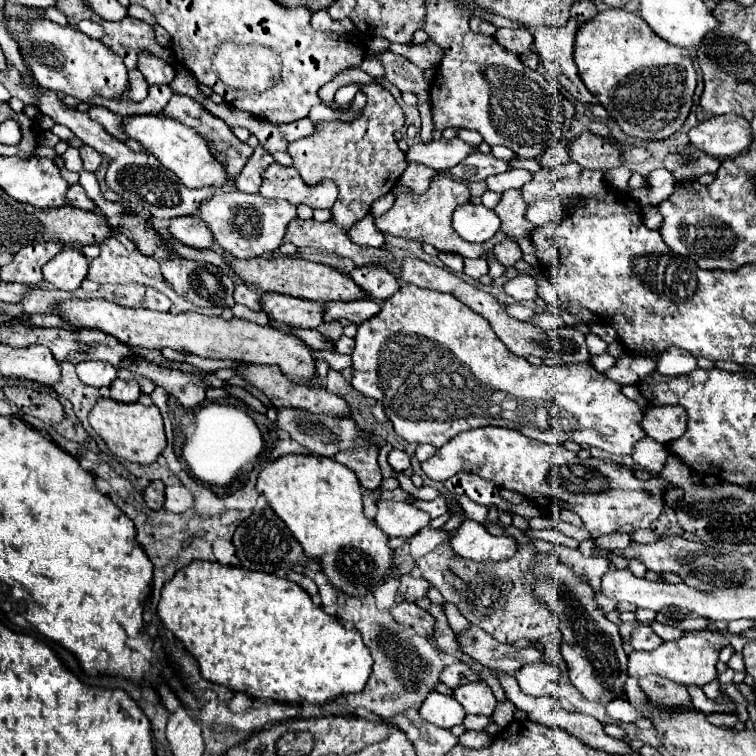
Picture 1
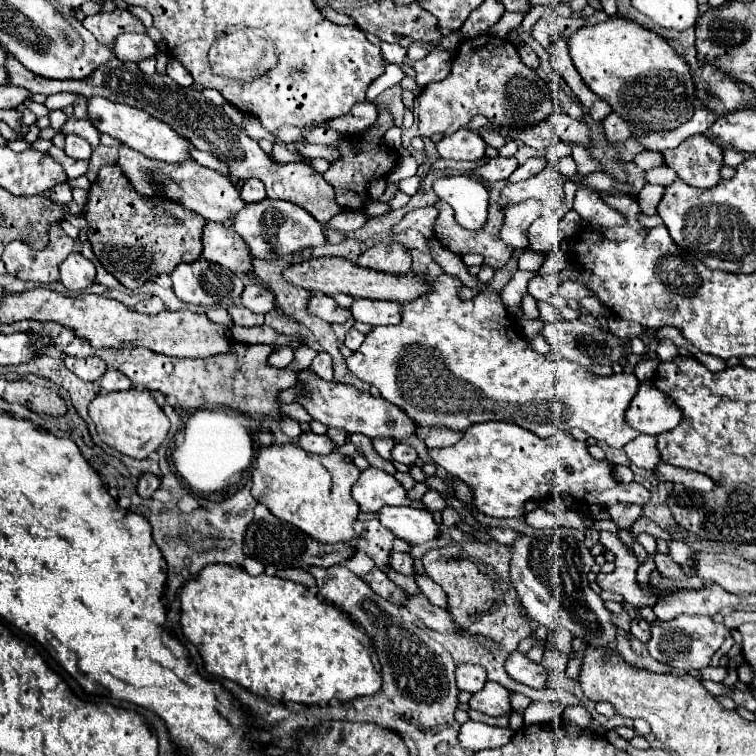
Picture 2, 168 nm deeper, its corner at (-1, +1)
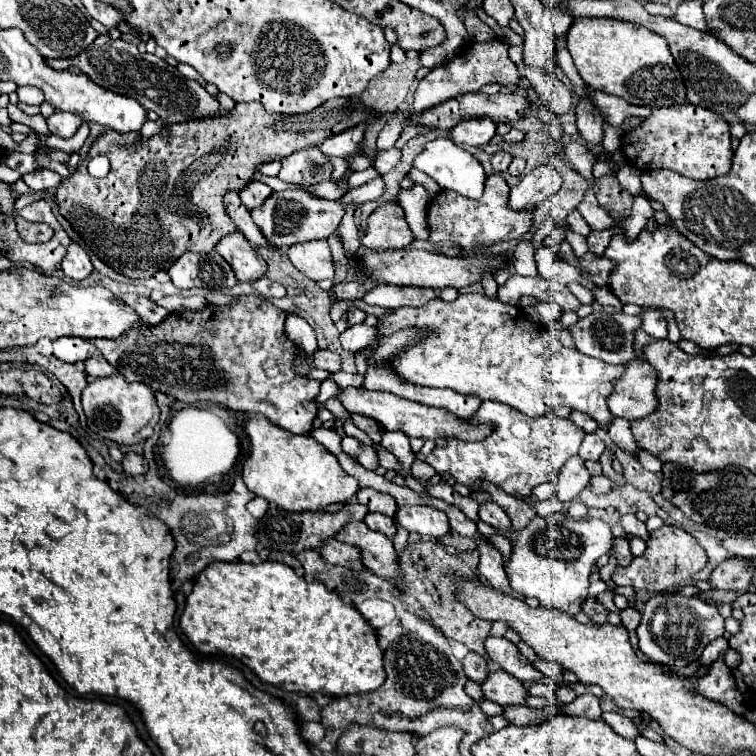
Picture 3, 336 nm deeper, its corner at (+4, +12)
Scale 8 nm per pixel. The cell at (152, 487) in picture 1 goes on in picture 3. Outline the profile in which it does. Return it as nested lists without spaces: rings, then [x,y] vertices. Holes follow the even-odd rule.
[[[126,452],[122,458],[122,468],[128,476],[136,476],[136,474],[146,474],[148,464],[146,464],[144,456],[140,456],[136,452]]]

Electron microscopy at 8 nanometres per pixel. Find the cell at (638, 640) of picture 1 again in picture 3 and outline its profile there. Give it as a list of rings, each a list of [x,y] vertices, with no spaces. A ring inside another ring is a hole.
[[[624,608],[620,610],[620,618],[622,618],[622,626],[628,628],[630,632],[636,630],[636,626],[640,624],[640,610],[634,610],[634,608]]]

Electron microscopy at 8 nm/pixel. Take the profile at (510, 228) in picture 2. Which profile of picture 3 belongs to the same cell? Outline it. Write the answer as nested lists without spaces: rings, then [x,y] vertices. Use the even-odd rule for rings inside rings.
[[[538,164],[534,170],[522,176],[522,180],[510,190],[510,208],[534,210],[538,202],[544,202],[556,194],[562,186],[562,176],[552,164]]]

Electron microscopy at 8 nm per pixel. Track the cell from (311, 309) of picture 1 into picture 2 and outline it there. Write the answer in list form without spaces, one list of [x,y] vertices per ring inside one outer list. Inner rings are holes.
[[[311,295],[307,303],[307,311],[327,323],[345,323],[351,317],[349,309],[337,307],[333,297],[327,295]]]

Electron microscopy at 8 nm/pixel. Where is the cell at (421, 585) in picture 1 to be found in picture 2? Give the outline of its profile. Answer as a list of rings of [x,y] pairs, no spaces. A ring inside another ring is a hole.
[[[391,551],[391,567],[407,577],[415,575],[415,567],[413,567],[413,559],[409,553],[401,553],[401,551]]]

